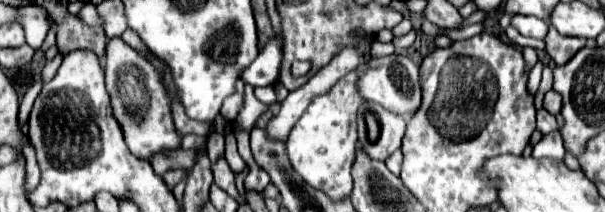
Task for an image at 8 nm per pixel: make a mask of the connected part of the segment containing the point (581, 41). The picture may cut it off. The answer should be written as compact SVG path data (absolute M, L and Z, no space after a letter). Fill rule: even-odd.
M550 26L550 32L546 36L546 52L556 62L556 66L566 64L584 46L586 46L586 38L562 36L556 32L554 26Z

